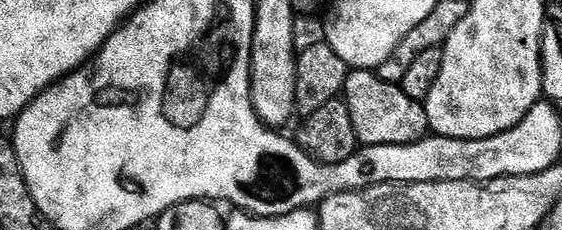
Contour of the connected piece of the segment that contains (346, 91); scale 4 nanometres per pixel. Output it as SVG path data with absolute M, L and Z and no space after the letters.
M352 69L343 85L342 101L353 120L355 134L363 146L413 144L428 137L427 107L410 99L399 84L381 80L378 73Z

